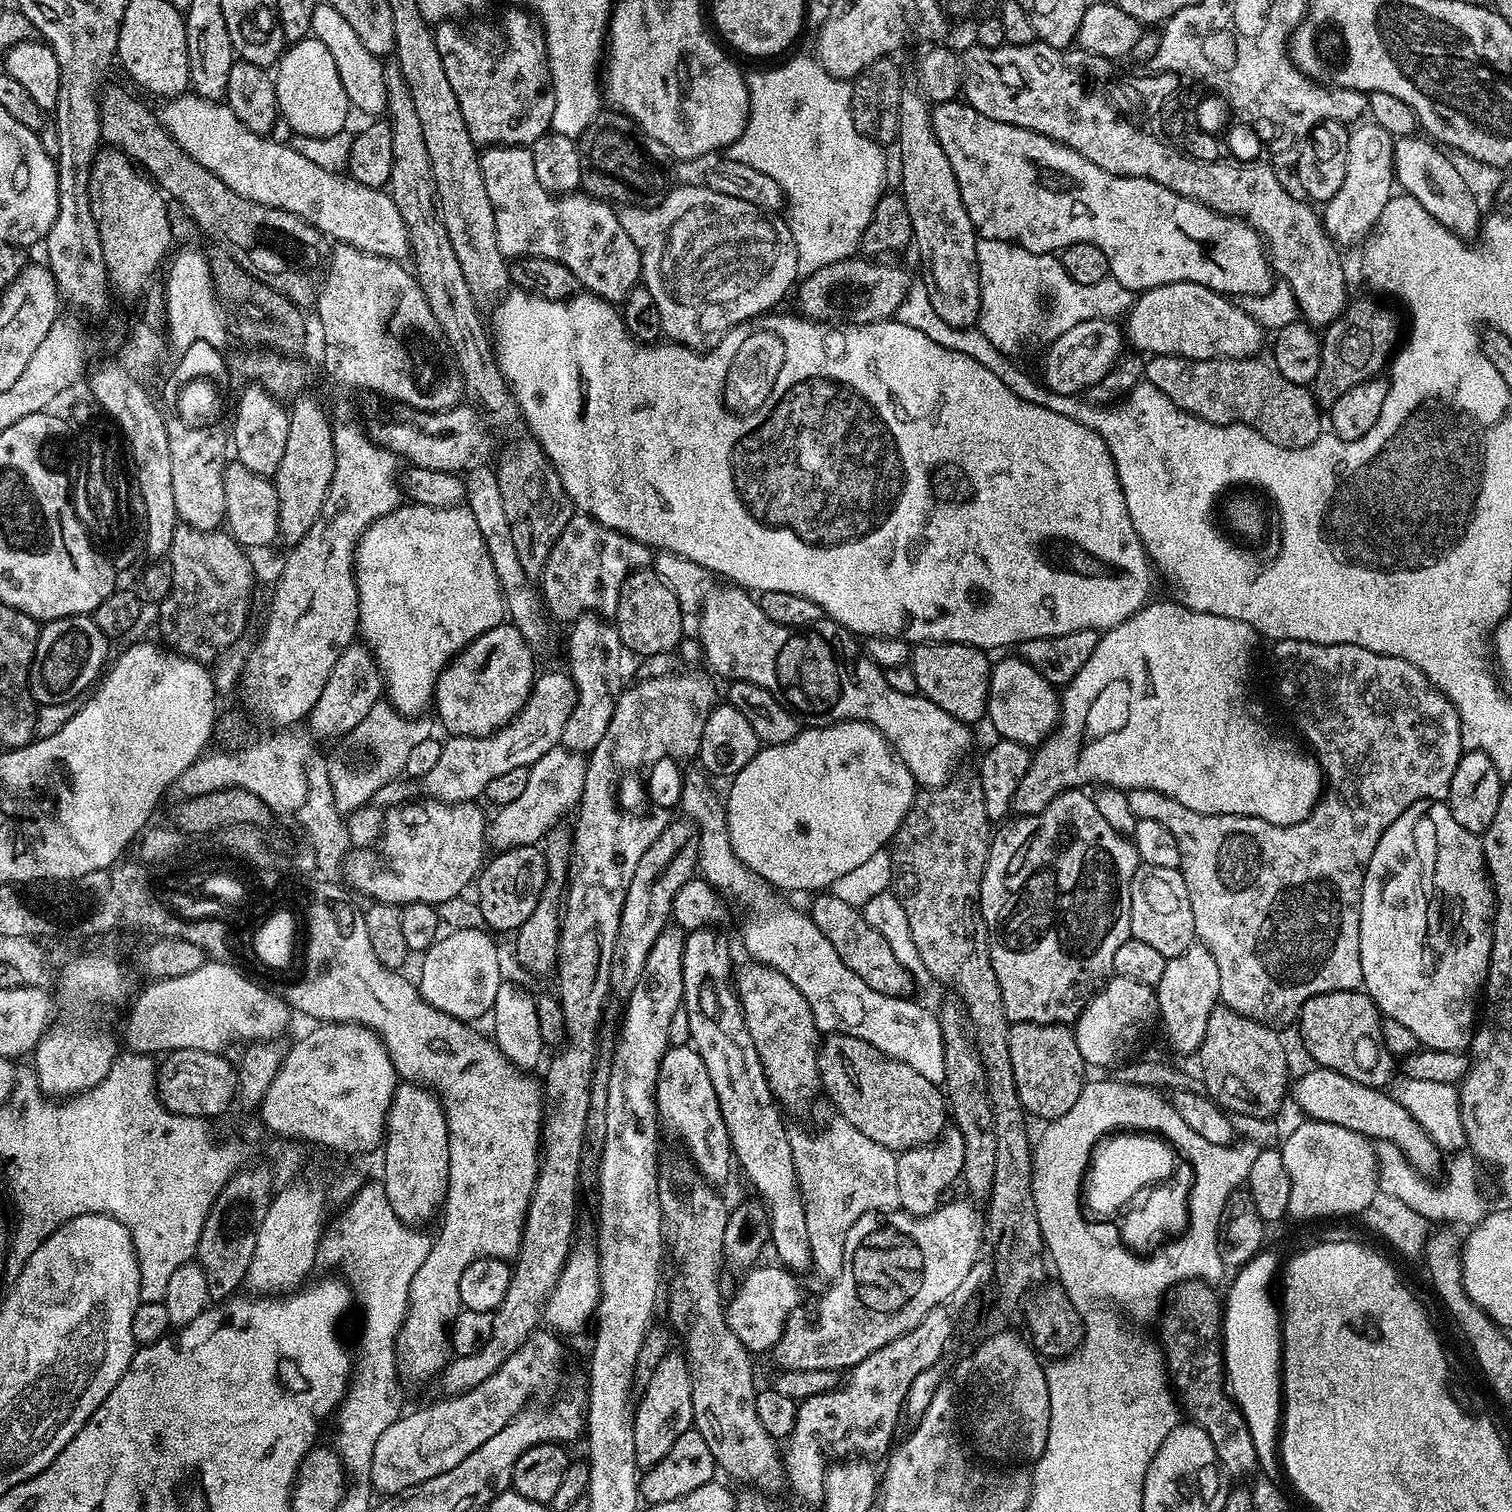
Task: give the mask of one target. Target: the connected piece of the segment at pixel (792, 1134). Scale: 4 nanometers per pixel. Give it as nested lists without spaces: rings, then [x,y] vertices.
[[[834,1120],[821,1132],[807,1132],[795,1126],[788,1129],[796,1179],[805,1206],[813,1269],[826,1280],[836,1279],[841,1273],[846,1235],[864,1211],[897,1211],[901,1202],[897,1153],[886,1146],[870,1146],[863,1138],[857,1139],[856,1148],[848,1148],[848,1136],[855,1137],[857,1132],[847,1121]]]

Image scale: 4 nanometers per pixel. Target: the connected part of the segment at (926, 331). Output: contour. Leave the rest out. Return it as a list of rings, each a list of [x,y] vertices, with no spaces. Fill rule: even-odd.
[[[914,280],[909,283],[909,288],[906,298],[903,299],[902,305],[896,311],[895,319],[898,319],[904,325],[914,327],[914,330],[919,330],[926,338],[930,338],[932,342],[937,342],[938,345],[944,346],[947,349],[954,350],[956,353],[966,354],[967,357],[972,357],[982,366],[986,366],[986,370],[990,370],[992,374],[997,375],[1002,382],[1006,383],[1007,388],[1015,394],[1020,400],[1030,401],[1032,404],[1042,405],[1044,400],[1048,400],[1048,391],[1041,388],[1041,385],[1033,380],[1011,362],[1013,360],[1007,353],[998,350],[991,342],[990,338],[986,338],[979,330],[979,327],[973,326],[970,328],[958,328],[950,326],[942,318],[935,313],[933,304],[929,302],[928,285],[922,280]]]

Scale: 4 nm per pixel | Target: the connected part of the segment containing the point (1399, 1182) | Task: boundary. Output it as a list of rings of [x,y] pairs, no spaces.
[[[1377,1140],[1374,1144],[1378,1161],[1378,1188],[1381,1193],[1390,1198],[1398,1198],[1403,1204],[1410,1206],[1416,1213],[1422,1215],[1429,1222],[1435,1220],[1453,1220],[1456,1224],[1475,1226],[1484,1219],[1484,1196],[1480,1193],[1480,1184],[1476,1181],[1476,1167],[1478,1161],[1467,1151],[1455,1153],[1452,1160],[1447,1161],[1443,1169],[1441,1184],[1431,1184],[1425,1173],[1419,1172],[1406,1158],[1406,1154],[1394,1142]]]

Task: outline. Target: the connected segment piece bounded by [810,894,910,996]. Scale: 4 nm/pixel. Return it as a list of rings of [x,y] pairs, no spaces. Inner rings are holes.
[[[816,894],[811,900],[810,915],[814,926],[818,926],[818,930],[822,930],[826,938],[830,938],[830,946],[838,950],[838,958],[842,958],[846,966],[850,966],[850,970],[854,970],[854,974],[858,974],[858,978],[862,978],[862,982],[870,986],[870,990],[878,990],[878,994],[887,996],[904,996],[908,984],[910,985],[908,971],[904,969],[902,962],[898,962],[898,958],[894,958],[890,942],[886,942],[886,938],[882,938],[878,930],[867,924],[863,911],[854,905],[847,905],[831,894]]]

